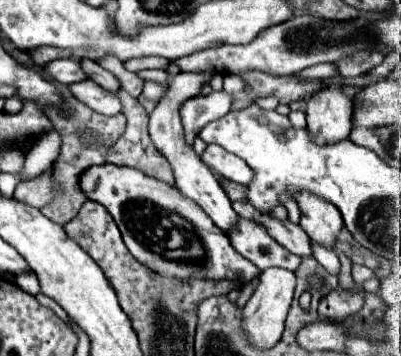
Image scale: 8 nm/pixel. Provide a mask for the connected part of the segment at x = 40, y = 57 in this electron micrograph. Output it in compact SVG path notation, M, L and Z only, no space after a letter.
M39 48L39 50L33 50L33 52L29 52L31 54L31 58L37 62L37 64L47 64L47 62L51 62L51 60L55 60L55 58L67 58L67 56L71 56L71 52L67 52L67 50L57 50L57 48Z

